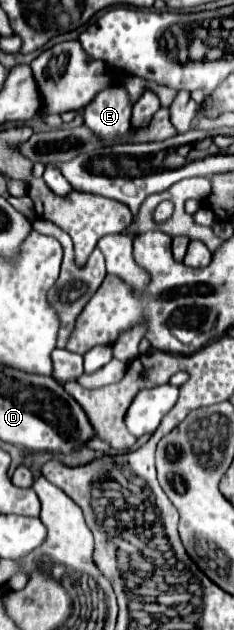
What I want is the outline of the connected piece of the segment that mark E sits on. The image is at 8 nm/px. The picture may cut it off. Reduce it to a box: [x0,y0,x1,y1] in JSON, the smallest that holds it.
[84,87,130,143]

